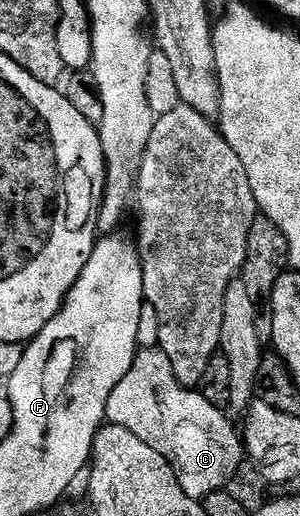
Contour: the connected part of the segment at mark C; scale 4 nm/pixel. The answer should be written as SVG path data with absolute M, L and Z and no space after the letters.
M160 347L138 350L128 375L116 383L106 408L109 424L132 431L152 451L160 451L176 471L180 487L188 496L199 499L227 488L242 461L244 465L244 441L229 419L219 406L208 403L198 389L186 389L178 382L168 355Z

